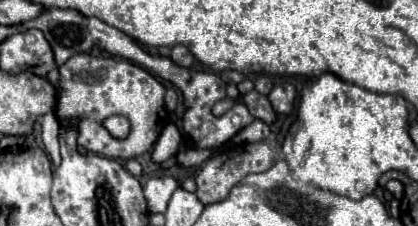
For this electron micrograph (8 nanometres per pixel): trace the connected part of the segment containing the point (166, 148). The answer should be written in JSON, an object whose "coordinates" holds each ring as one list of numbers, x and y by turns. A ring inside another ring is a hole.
{"coordinates":[[168,124,168,126,164,128,164,132,160,134,156,146,154,146,152,160,154,160,154,162,168,160,172,154,178,152,178,142,182,142,182,134,180,134,180,130,178,130,174,124]]}

